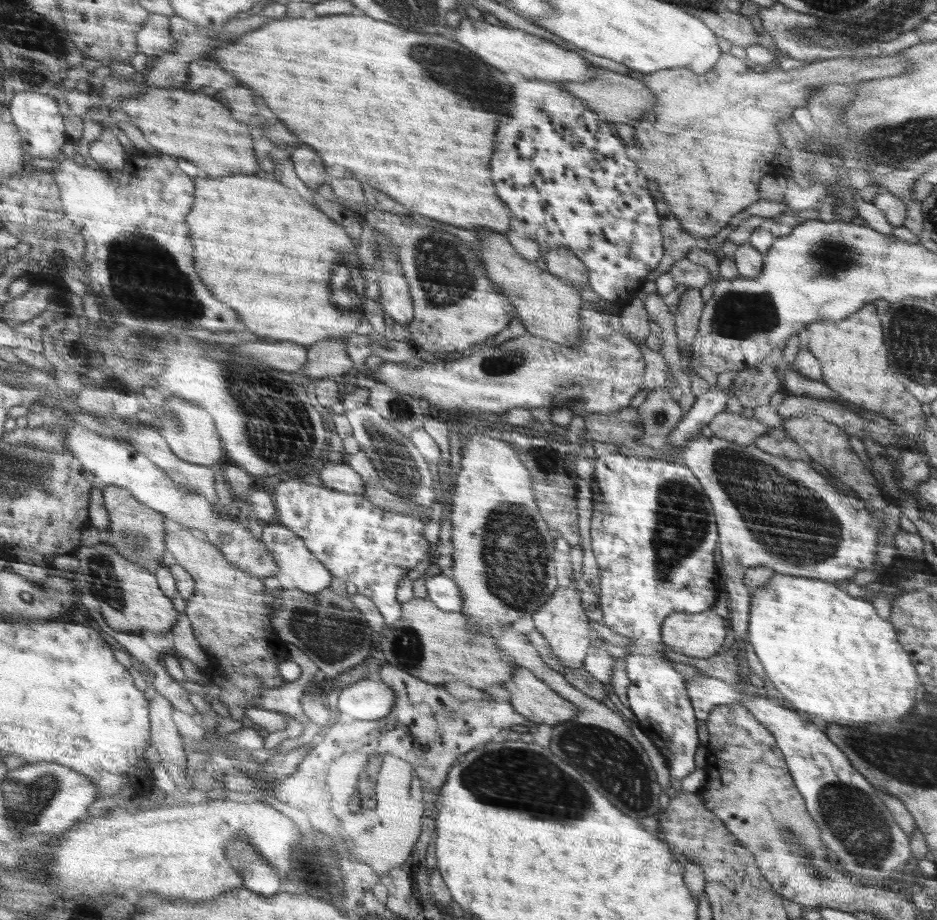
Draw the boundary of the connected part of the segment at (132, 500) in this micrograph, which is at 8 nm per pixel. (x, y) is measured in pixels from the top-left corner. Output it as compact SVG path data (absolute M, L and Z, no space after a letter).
M109 485L104 487L105 506L112 514L112 534L116 536L118 551L129 558L131 562L137 562L157 571L163 567L161 562L164 556L168 555L166 520L169 517L158 509L138 500L128 487Z

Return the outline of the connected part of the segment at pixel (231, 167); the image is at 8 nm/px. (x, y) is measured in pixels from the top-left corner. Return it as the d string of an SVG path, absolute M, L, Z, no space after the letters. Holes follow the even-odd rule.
M186 85L164 89L150 87L142 95L126 97L122 108L162 154L188 158L204 166L212 176L252 174L258 170L246 124L234 120L230 108L203 90L194 91ZM196 152L202 154L200 160L196 160Z

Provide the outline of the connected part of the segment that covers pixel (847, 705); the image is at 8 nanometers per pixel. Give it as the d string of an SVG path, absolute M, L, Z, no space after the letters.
M775 572L771 582L766 587L760 588L751 594L749 624L747 634L754 648L754 652L762 666L766 675L774 684L774 688L778 689L781 698L788 700L794 704L794 708L820 716L826 722L834 722L834 724L856 724L856 726L864 726L864 724L880 724L880 722L888 722L888 724L898 724L902 722L902 718L912 714L912 708L916 706L916 694L918 694L918 674L914 670L914 664L910 659L910 654L904 650L901 644L896 640L896 630L890 620L882 620L880 616L876 616L872 603L864 602L861 598L849 596L844 588L838 588L834 583L829 581L818 580L814 578L804 578L802 576L788 576L780 572Z

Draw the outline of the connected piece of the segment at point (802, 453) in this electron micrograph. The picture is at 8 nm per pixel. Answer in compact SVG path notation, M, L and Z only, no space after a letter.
M772 428L764 435L759 436L755 442L756 448L788 460L802 460L806 464L812 464L812 459L805 449L800 447L782 428Z

